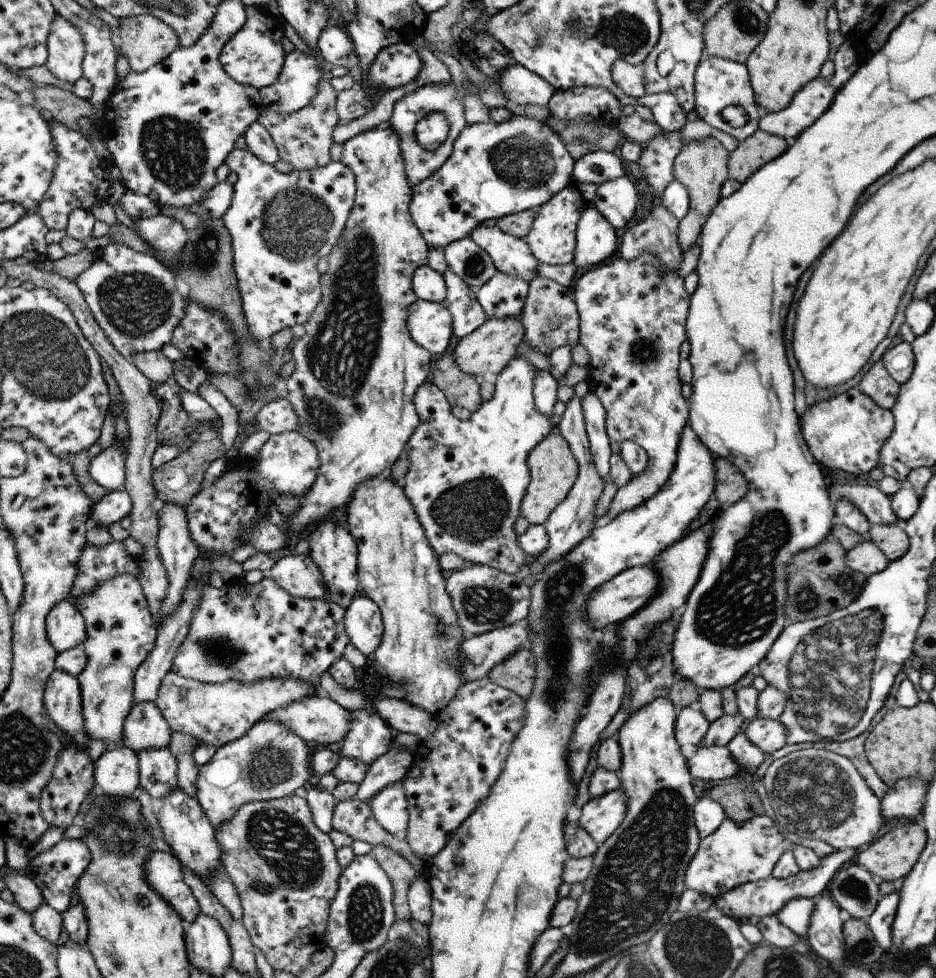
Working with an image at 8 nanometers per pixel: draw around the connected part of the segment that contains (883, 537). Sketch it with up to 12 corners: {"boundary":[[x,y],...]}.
{"boundary":[[901,524],[871,525],[867,539],[889,562],[902,558],[909,536]]}

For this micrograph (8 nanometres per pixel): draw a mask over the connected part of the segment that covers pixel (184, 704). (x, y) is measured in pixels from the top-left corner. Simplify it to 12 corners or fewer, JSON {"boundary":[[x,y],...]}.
{"boundary":[[171,670],[154,702],[172,732],[218,748],[322,692],[296,677],[210,684]]}

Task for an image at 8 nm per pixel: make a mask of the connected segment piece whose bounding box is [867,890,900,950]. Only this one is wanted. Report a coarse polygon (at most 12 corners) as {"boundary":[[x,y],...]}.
{"boundary":[[884,895],[867,923],[875,939],[892,950],[900,895]]}

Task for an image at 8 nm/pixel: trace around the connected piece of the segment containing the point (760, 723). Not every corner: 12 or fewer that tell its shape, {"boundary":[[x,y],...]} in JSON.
{"boundary":[[756,717],[743,728],[746,739],[764,754],[787,744],[778,719]]}

